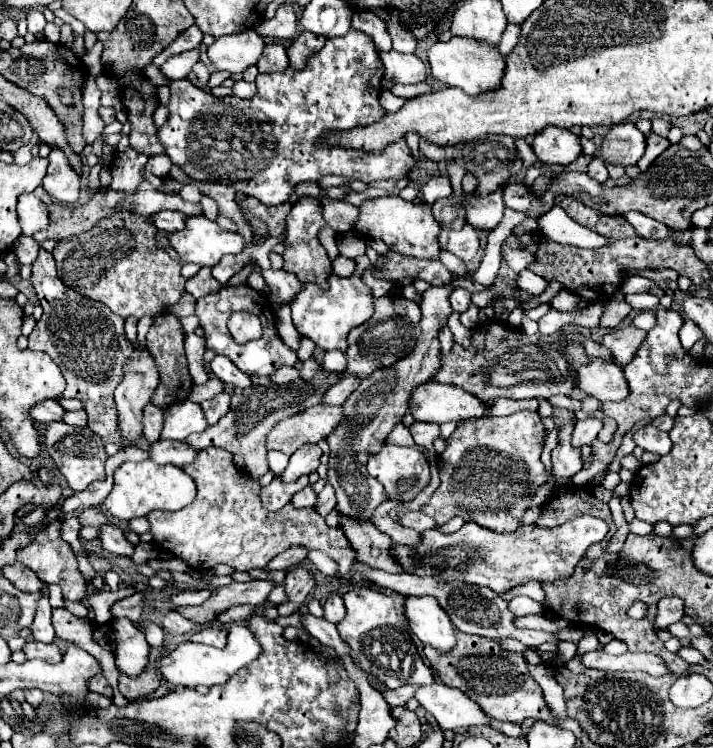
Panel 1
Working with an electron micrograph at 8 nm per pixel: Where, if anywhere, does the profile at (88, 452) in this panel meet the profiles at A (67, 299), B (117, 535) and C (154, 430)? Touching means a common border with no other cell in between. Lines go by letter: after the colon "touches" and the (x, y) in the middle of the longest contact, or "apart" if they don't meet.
A: touches (96, 434)
B: apart
C: apart

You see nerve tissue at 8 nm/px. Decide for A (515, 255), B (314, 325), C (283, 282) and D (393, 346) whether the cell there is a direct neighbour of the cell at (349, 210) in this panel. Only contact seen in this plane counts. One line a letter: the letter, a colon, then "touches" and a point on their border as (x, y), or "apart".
A: apart
B: apart
C: apart
D: apart

